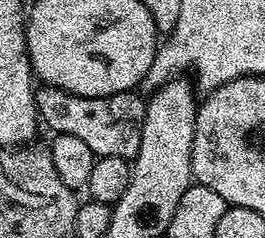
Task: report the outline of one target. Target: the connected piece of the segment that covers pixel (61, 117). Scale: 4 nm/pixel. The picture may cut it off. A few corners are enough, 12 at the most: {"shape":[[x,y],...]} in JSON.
{"shape":[[36,89],[50,133],[71,134],[93,155],[132,161],[144,99],[136,91],[87,98]]}

